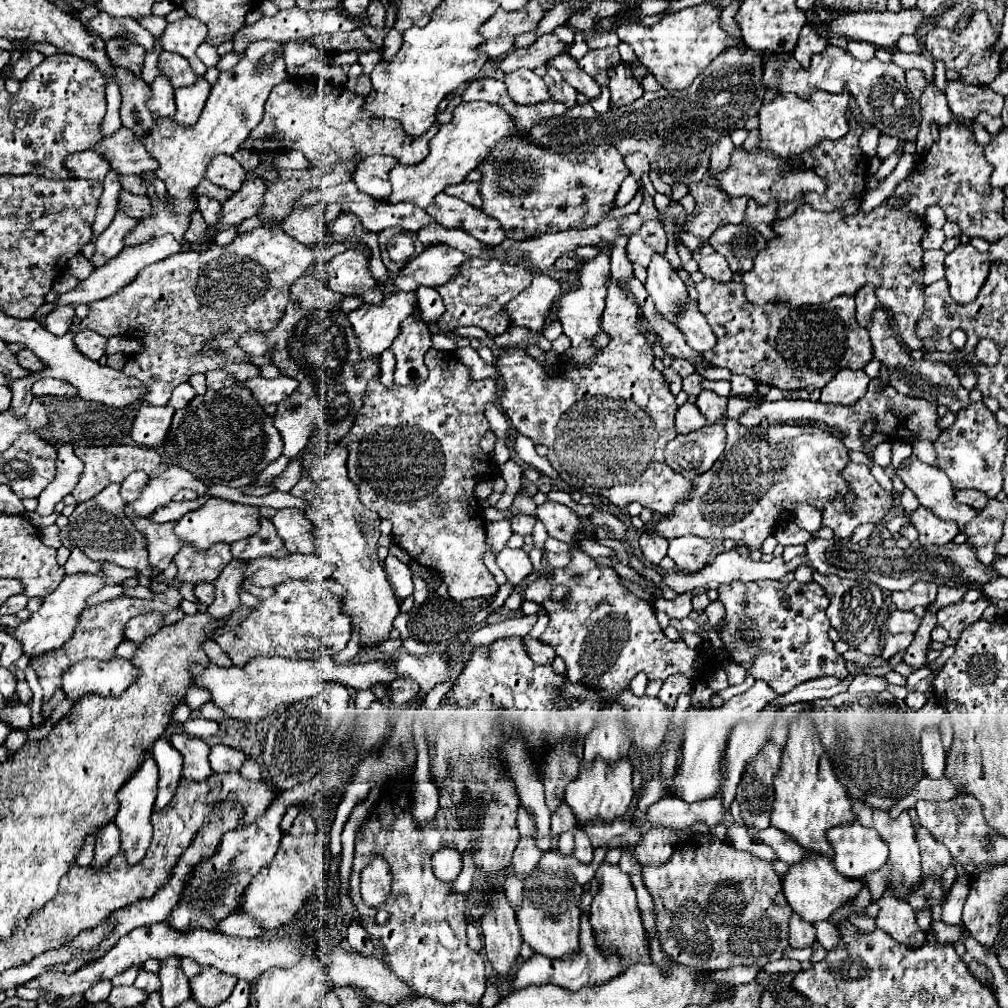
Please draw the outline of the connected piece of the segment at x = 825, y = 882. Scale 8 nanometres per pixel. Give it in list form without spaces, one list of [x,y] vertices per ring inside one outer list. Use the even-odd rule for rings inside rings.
[[[805,854],[799,866],[789,866],[789,870],[781,876],[781,882],[789,906],[807,922],[827,920],[841,904],[855,898],[863,886],[861,880],[843,878],[843,874],[835,870],[831,858],[823,858],[823,854]]]

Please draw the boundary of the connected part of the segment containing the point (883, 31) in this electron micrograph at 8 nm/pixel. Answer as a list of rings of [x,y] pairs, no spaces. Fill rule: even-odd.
[[[911,8],[901,12],[845,12],[825,25],[830,36],[845,36],[877,44],[877,48],[889,48],[901,34],[915,34],[925,24],[923,20],[919,10]]]

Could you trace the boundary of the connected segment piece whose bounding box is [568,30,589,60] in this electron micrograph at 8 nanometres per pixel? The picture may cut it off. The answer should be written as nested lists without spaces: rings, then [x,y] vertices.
[[[576,30],[574,36],[574,43],[568,54],[570,56],[573,56],[573,58],[575,58],[576,60],[579,60],[588,52],[588,50],[589,48],[585,43],[584,33],[580,30]]]

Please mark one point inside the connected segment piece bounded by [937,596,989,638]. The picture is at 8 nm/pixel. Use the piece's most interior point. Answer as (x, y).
(955, 618)

